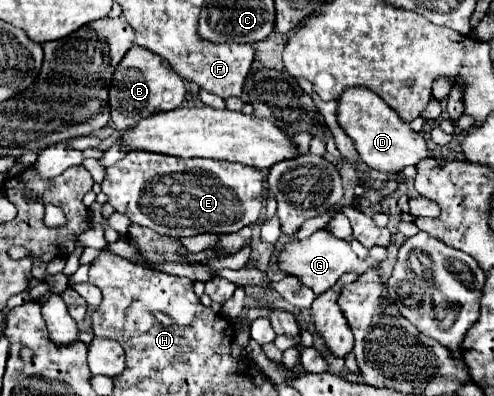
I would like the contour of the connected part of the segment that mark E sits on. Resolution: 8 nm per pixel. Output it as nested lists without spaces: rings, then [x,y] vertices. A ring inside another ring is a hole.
[[[145,150],[127,152],[117,164],[107,168],[107,176],[103,180],[103,192],[109,196],[109,204],[115,212],[121,212],[131,218],[131,222],[139,226],[147,226],[161,236],[197,236],[197,234],[229,234],[237,232],[243,226],[251,226],[259,220],[263,208],[263,186],[265,174],[257,168],[249,168],[243,164],[207,160],[207,158],[173,158]]]

